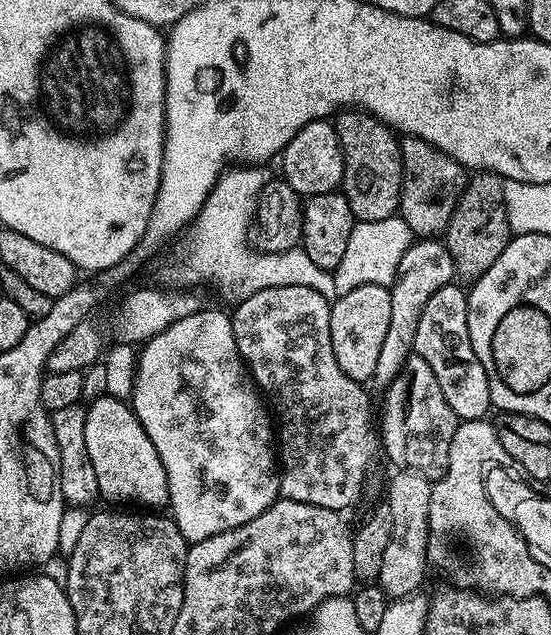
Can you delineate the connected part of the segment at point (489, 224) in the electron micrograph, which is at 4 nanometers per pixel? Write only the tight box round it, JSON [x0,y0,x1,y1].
[443,172,511,284]

